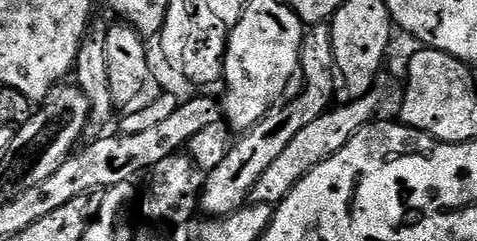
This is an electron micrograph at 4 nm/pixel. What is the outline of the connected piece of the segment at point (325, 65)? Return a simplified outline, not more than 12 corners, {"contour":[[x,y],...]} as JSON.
{"contour":[[330,23],[304,31],[303,93],[232,143],[206,173],[201,208],[228,216],[285,146],[332,107]]}

